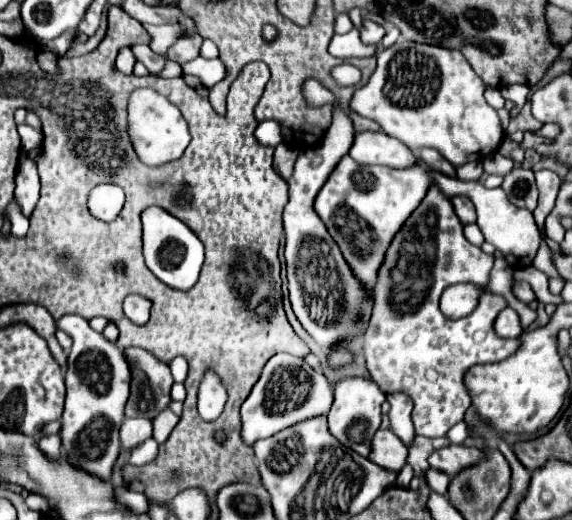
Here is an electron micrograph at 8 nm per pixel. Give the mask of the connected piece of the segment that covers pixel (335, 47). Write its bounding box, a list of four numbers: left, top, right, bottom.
[329,29,377,59]

